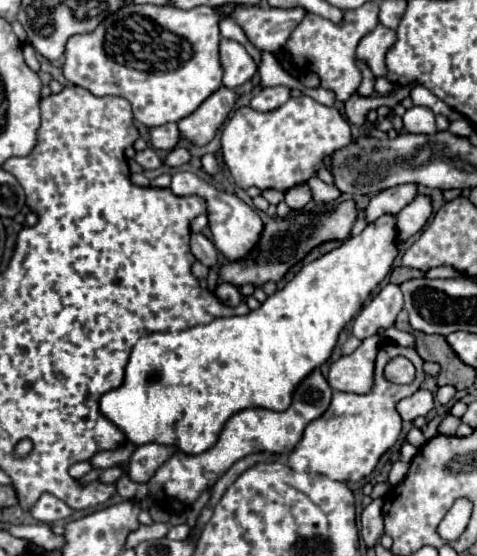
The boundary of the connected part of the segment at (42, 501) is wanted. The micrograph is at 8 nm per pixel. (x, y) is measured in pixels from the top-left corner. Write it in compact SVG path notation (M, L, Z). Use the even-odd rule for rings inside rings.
M45 493L29 509L29 513L41 523L53 523L53 521L59 521L59 519L67 519L73 513L73 509L65 501L57 499L55 495Z

